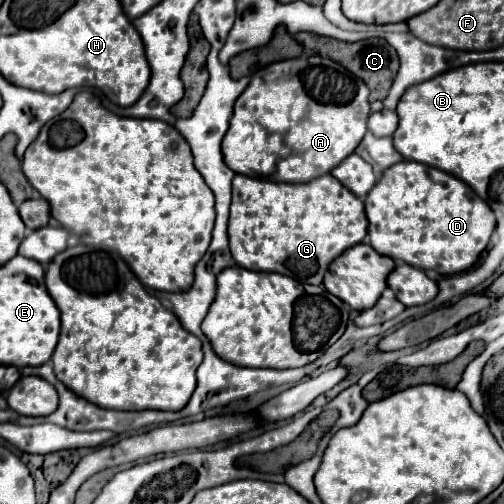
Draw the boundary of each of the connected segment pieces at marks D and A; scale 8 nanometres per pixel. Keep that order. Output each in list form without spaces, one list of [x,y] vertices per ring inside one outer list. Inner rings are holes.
[[[400,161],[388,167],[382,179],[374,185],[366,199],[366,215],[368,215],[368,239],[370,245],[380,253],[392,259],[402,259],[418,269],[434,269],[440,275],[454,275],[470,269],[480,253],[486,249],[490,235],[496,229],[494,211],[460,179],[428,167],[416,161]]]
[[[302,55],[296,59],[276,61],[252,75],[250,85],[240,95],[230,119],[230,129],[222,139],[222,153],[226,165],[234,173],[256,179],[302,183],[330,173],[340,161],[354,153],[366,133],[370,115],[368,87],[354,73],[346,71],[340,63],[320,55]]]

